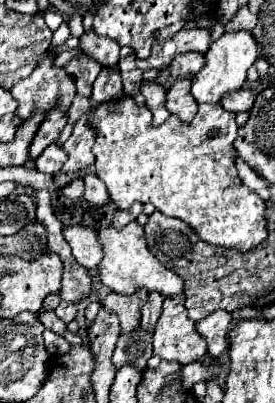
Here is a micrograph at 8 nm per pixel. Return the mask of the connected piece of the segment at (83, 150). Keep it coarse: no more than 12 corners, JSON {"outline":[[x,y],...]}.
{"outline":[[89,114],[75,124],[63,144],[69,160],[53,174],[57,188],[81,178],[95,162],[91,152],[95,130]]}

